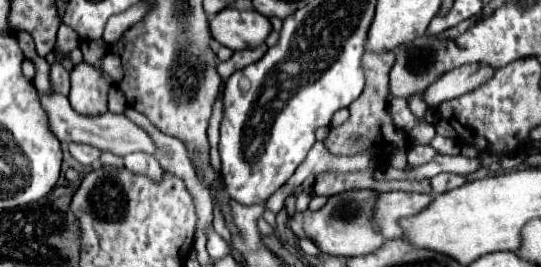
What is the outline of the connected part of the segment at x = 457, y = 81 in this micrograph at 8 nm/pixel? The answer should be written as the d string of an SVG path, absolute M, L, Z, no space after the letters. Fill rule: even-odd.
M459 66L451 72L447 72L443 78L439 78L439 82L431 84L425 92L423 92L423 102L429 108L437 108L441 102L457 98L465 92L471 92L473 88L477 88L479 84L487 82L493 76L493 68L489 66Z

